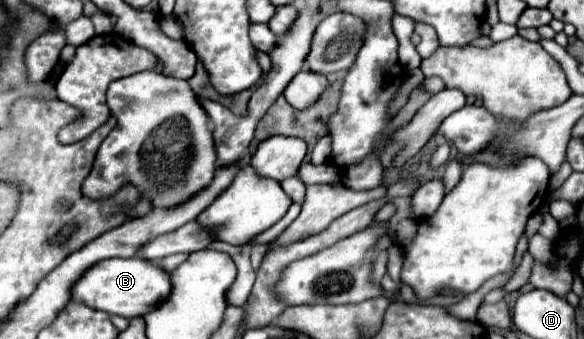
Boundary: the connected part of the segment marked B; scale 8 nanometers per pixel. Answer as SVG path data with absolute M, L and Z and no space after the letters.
M138 257L104 259L102 263L96 263L94 267L90 267L90 271L86 271L86 275L82 275L82 279L78 279L78 283L74 283L74 291L70 293L72 299L78 299L88 307L120 317L130 315L130 319L152 311L168 295L170 295L168 273L156 267L152 261L144 261Z

